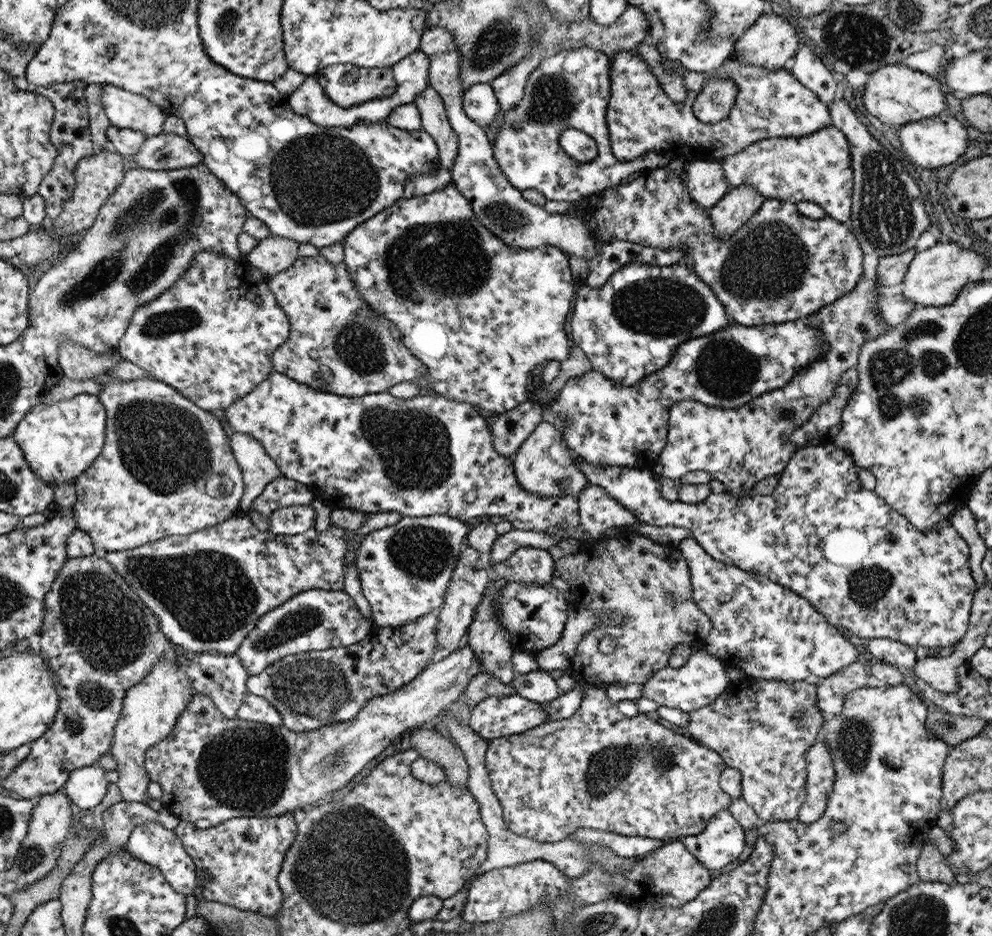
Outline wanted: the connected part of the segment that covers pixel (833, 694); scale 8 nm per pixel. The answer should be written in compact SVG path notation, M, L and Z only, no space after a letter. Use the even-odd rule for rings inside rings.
M862 658L826 678L816 680L816 702L825 716L838 716L844 706L844 697L857 688L873 686L874 678L869 673L871 660Z

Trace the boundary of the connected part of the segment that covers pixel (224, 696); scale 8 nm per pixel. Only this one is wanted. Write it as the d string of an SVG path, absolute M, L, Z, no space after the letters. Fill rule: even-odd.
M202 652L197 655L198 657L190 661L190 665L186 667L187 677L191 681L194 694L207 695L228 719L238 716L239 709L250 696L250 691L247 689L250 674L243 665L242 659L235 654Z

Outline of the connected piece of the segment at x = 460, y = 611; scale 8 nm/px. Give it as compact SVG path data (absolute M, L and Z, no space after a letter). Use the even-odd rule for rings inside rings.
M464 542L458 563L447 586L446 600L437 611L439 652L435 654L434 662L444 660L444 658L450 656L460 646L458 642L460 642L462 634L472 624L472 620L475 620L474 612L476 612L476 608L479 608L478 604L482 600L482 592L486 590L486 584L488 584L488 574L486 574L484 564L480 562L478 552Z

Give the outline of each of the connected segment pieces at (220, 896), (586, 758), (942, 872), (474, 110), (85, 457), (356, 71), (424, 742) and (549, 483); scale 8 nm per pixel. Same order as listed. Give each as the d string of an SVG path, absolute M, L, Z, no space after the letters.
M289 812L282 816L268 817L234 817L221 820L218 826L211 829L201 829L190 821L180 821L175 833L183 841L186 851L198 865L198 870L207 870L211 879L199 888L199 897L206 901L216 901L242 911L258 913L266 918L274 917L282 907L283 892L277 883L277 876L281 871L286 853L296 838L296 820Z
M576 683L579 683L579 686L583 686L584 695L587 697L584 698L580 709L574 716L564 720L549 721L523 733L494 738L488 742L485 761L491 780L491 787L503 808L503 819L506 826L512 832L540 842L553 843L572 838L576 829L592 829L606 831L609 835L616 833L622 836L640 836L668 843L672 840L680 840L682 837L700 834L706 828L707 822L716 816L718 811L729 810L732 798L719 785L721 772L726 766L716 751L710 750L707 746L664 727L662 724L650 719L646 713L639 713L631 718L626 717L622 712L618 711L617 704L608 698L606 689L603 686Z
M930 842L922 847L916 866L922 881L940 881L949 885L957 879L956 874L948 866L947 856Z
M474 84L464 93L466 113L481 127L486 127L496 118L501 106L494 88L489 84Z
M82 393L55 403L39 402L12 435L24 442L28 462L48 485L74 482L96 461L106 445L107 411L98 395Z
M335 64L319 70L317 79L321 80L326 88L326 94L332 102L346 108L355 104L362 104L367 100L391 97L399 88L398 80L395 79L393 67L362 68L354 64Z
M420 727L410 732L411 750L431 759L447 773L447 782L452 786L465 786L468 780L468 765L464 753L452 739L442 737L432 727Z
M540 422L513 457L516 478L528 494L542 496L542 498L556 498L556 496L580 498L580 494L584 494L590 482L574 464L572 456L574 453L555 423Z

